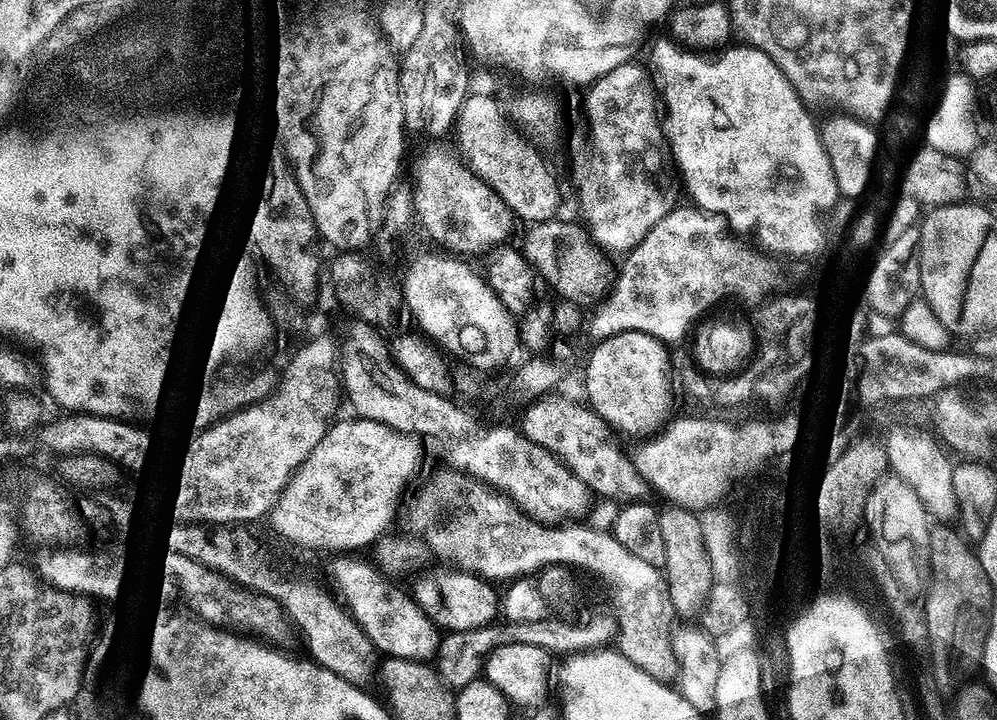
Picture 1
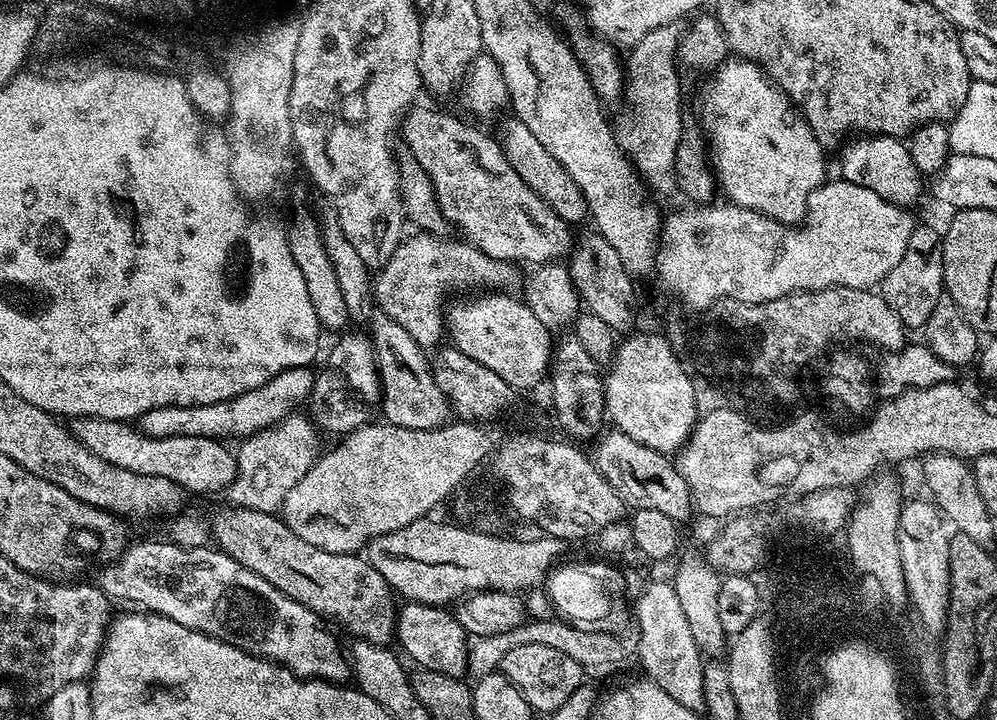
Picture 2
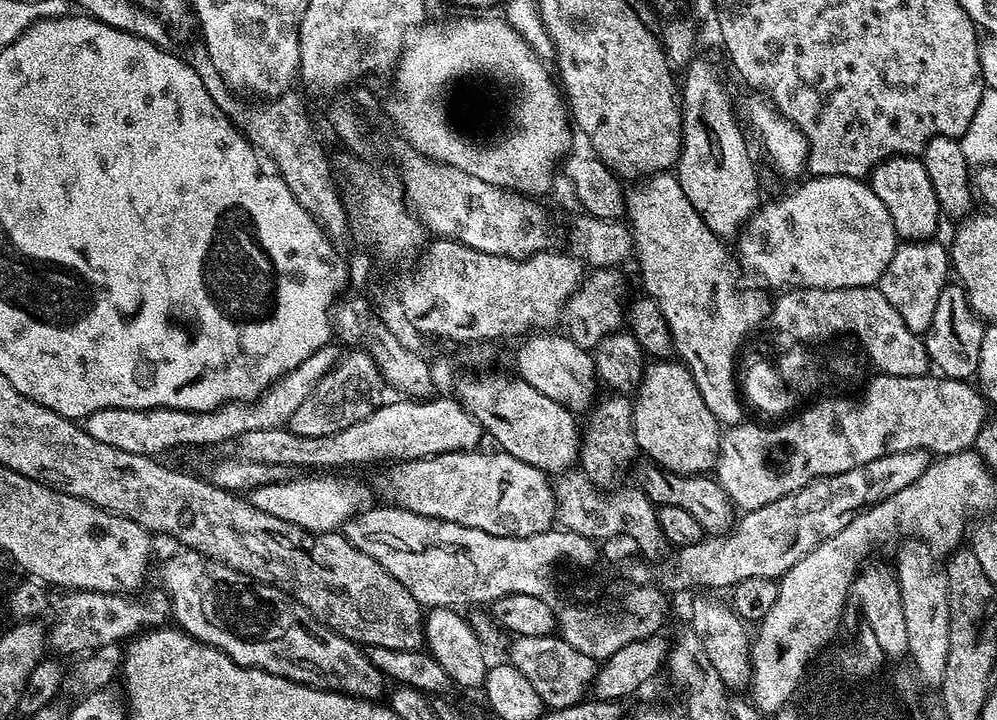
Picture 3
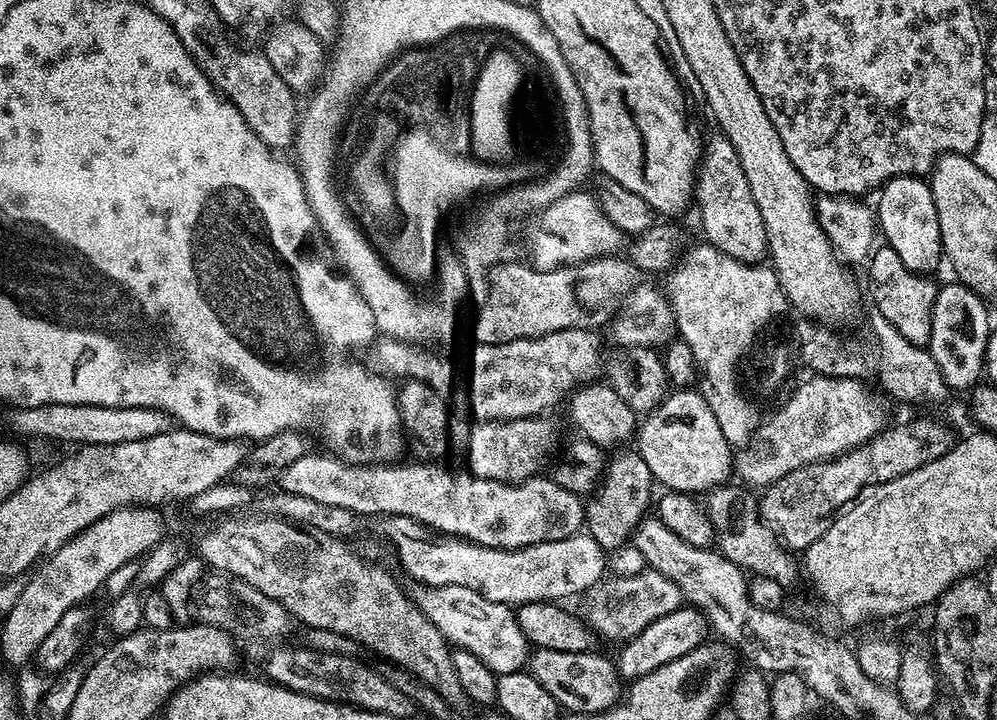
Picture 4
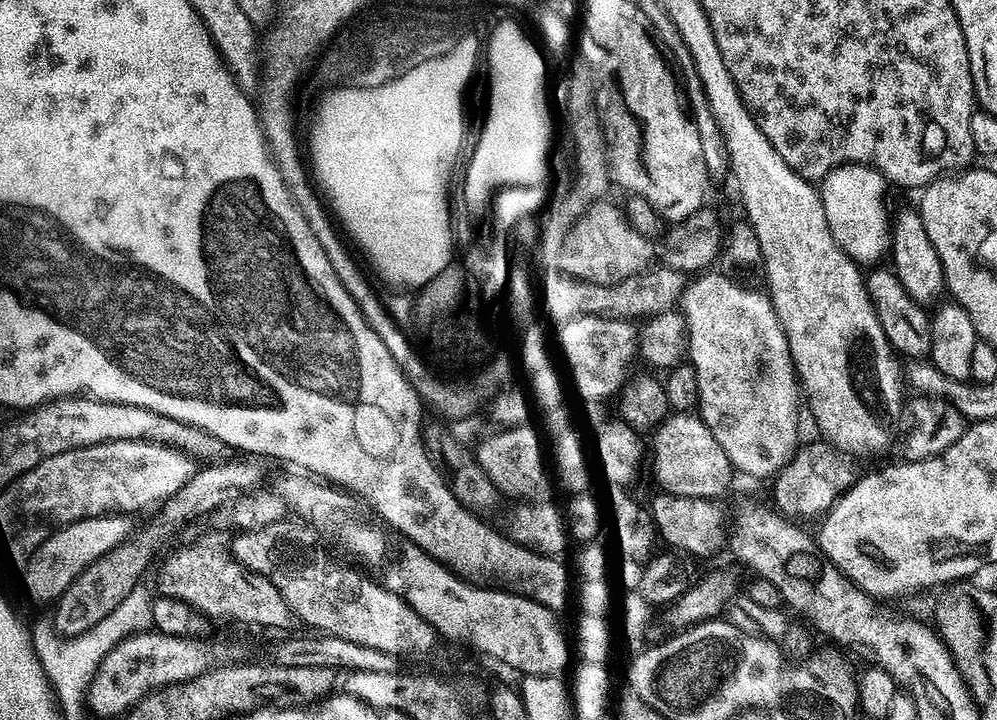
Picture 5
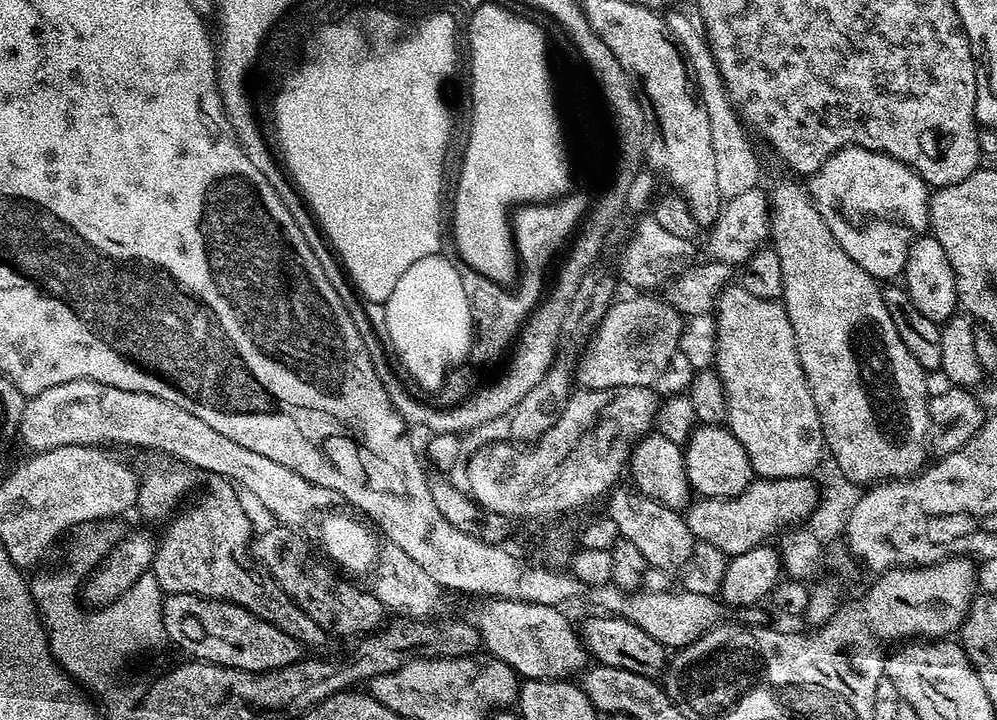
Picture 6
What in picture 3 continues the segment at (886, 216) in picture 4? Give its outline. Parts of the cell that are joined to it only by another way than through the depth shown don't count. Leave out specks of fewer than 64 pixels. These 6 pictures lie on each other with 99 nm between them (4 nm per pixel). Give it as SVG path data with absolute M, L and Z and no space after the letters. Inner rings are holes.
M889 156L870 173L870 185L889 210L894 230L901 241L927 241L937 235L936 227L942 221L942 213L923 159L916 156Z

